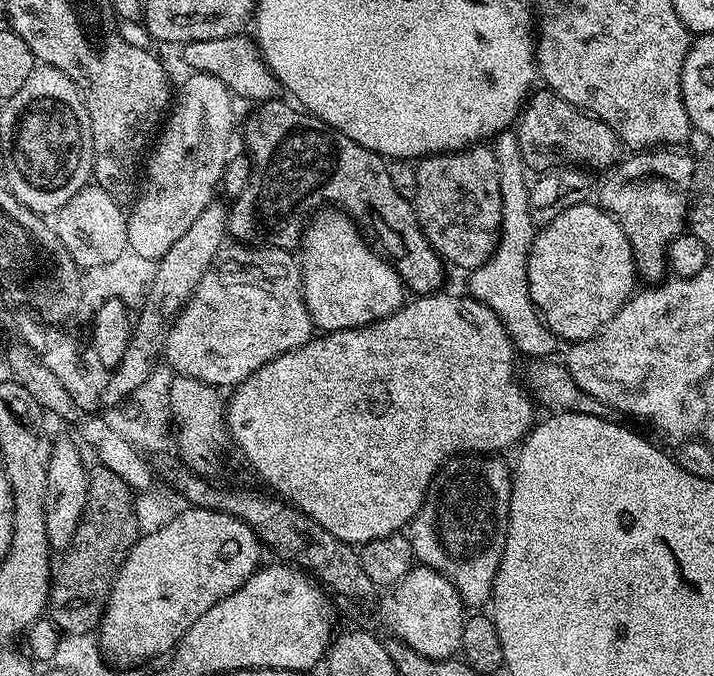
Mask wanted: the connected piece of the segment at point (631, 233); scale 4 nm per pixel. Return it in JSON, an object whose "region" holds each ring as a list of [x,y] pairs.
{"region":[[[672,146],[636,150],[631,155],[629,160],[621,159],[605,175],[609,176],[600,188],[598,203],[620,223],[626,238],[630,238],[639,279],[644,282],[659,282],[666,276],[666,250],[674,237],[679,236],[686,228],[690,207],[690,185],[694,179],[694,160],[691,160],[684,150],[677,150]]]}

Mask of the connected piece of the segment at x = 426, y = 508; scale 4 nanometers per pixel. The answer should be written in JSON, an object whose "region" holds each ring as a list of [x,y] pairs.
{"region":[[[457,454],[437,472],[428,493],[424,495],[418,514],[414,514],[406,529],[412,544],[412,555],[423,567],[433,568],[448,576],[463,598],[465,605],[489,603],[494,578],[502,562],[502,550],[506,546],[510,494],[513,469],[496,454]]]}

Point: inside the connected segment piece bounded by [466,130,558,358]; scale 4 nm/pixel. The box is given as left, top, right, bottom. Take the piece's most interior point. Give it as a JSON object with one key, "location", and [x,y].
{"location":[502,282]}

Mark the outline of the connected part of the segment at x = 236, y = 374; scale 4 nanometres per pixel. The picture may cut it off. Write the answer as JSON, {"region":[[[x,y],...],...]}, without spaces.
{"region":[[[222,247],[218,257],[202,274],[196,291],[175,315],[174,323],[162,343],[163,359],[172,363],[173,373],[190,376],[221,390],[240,384],[275,356],[302,347],[314,336],[314,325],[304,301],[297,257],[287,248],[232,247],[236,248]]]}

